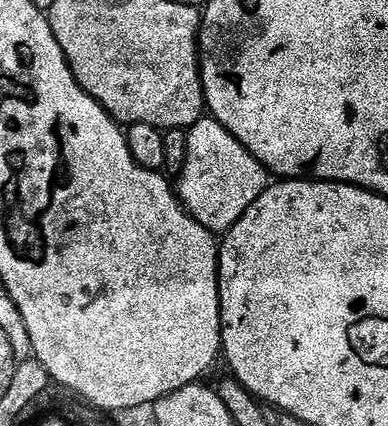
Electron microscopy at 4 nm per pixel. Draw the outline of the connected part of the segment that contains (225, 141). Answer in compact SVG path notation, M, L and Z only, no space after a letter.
M202 117L187 131L186 164L178 175L178 197L195 225L204 227L209 235L223 236L242 220L246 208L268 189L270 175L233 134L218 124L216 118Z

